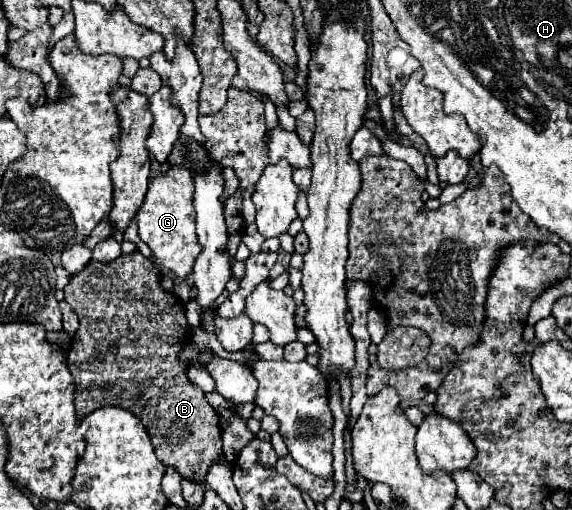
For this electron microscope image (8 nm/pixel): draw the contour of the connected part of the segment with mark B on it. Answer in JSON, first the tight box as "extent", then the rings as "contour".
{"extent":[65,250,223,484],"contour":[[[139,250],[121,254],[117,260],[107,264],[91,262],[85,270],[71,276],[71,282],[65,288],[65,300],[81,322],[79,330],[71,338],[71,350],[67,354],[67,364],[77,384],[75,408],[79,418],[105,406],[133,412],[147,428],[157,458],[165,466],[173,466],[181,478],[205,484],[209,468],[223,460],[221,418],[205,400],[205,392],[187,378],[189,364],[179,360],[185,342],[191,338],[191,326],[185,318],[183,302],[173,292],[163,290],[161,280],[163,272]]]}

